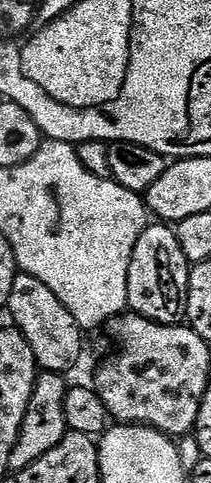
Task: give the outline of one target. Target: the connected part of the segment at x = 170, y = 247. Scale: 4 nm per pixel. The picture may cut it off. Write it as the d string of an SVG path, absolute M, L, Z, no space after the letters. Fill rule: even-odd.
M161 221L151 222L144 233L140 233L136 249L132 249L126 298L129 310L153 323L178 323L186 313L191 266L184 257L184 249L180 249L177 230Z

